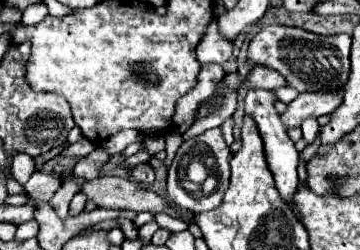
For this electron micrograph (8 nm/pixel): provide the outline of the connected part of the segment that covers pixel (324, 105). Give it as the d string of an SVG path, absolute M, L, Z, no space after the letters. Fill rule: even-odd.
M327 91L327 93L301 93L295 101L289 103L287 113L283 113L283 123L287 127L299 127L303 119L321 117L333 113L343 103L343 91Z

